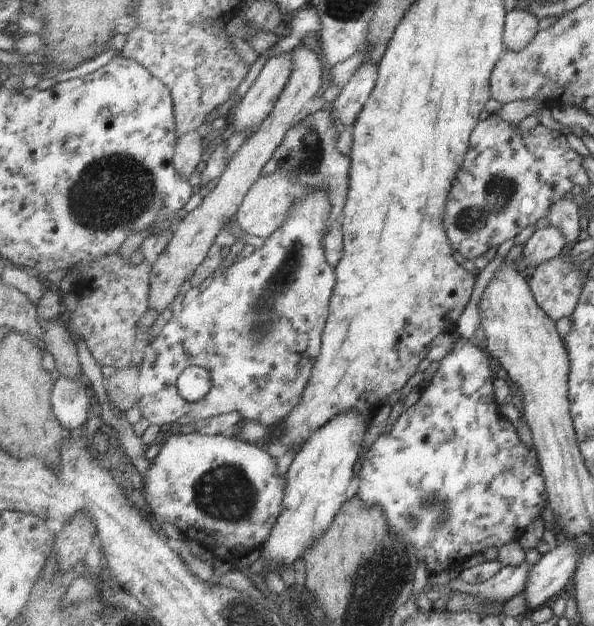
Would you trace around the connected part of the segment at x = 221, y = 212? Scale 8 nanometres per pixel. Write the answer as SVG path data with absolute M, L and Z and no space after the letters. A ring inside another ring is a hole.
M311 44L297 45L291 52L292 77L285 86L284 93L273 108L272 114L260 125L257 133L252 135L241 146L241 149L230 159L216 187L201 200L196 200L189 209L176 221L169 243L153 263L151 273L151 291L148 309L157 314L169 309L175 297L181 294L183 285L196 274L197 268L208 257L209 250L215 244L215 237L222 227L237 215L245 196L261 177L261 169L271 161L273 152L285 139L287 131L299 117L316 100L315 95L325 88L323 67L319 61L320 54L311 50Z

